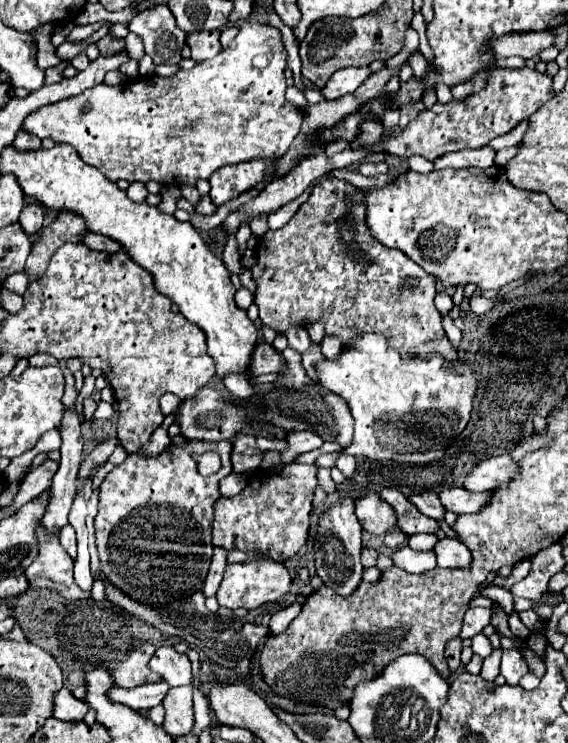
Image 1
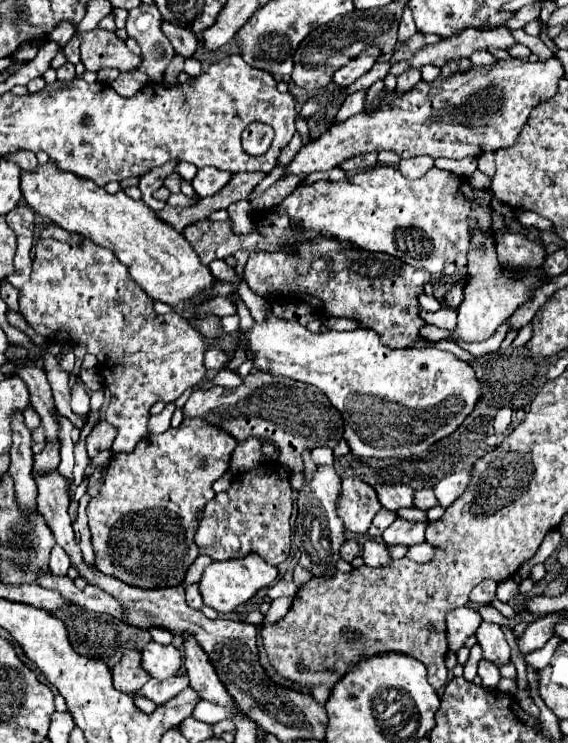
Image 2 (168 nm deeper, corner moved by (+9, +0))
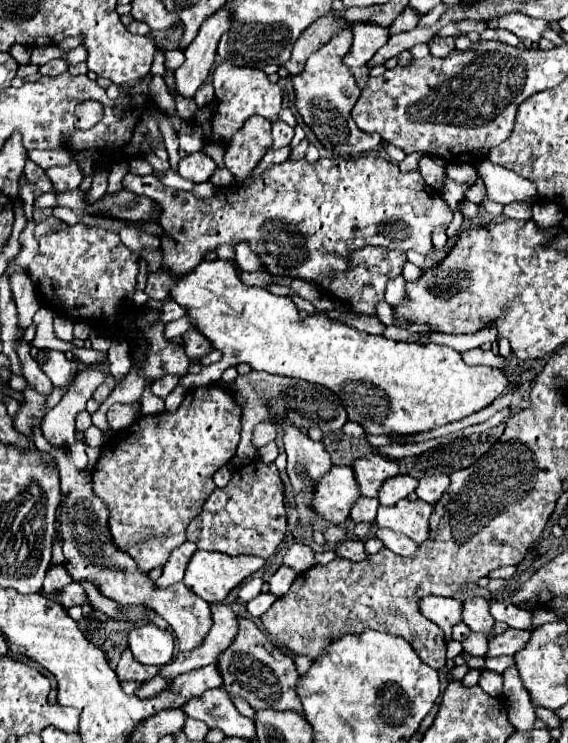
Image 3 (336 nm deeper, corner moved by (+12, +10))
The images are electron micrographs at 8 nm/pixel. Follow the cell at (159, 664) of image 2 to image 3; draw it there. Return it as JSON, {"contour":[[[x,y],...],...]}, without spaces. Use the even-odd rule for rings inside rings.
{"contour":[[[154,623],[134,627],[128,633],[128,649],[142,665],[166,665],[172,661],[174,637],[168,629],[160,629]]]}

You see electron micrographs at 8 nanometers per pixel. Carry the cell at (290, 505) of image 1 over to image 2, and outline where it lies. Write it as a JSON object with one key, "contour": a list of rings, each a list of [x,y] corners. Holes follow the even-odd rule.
{"contour":[[[259,465],[239,475],[227,491],[217,493],[205,505],[195,543],[203,555],[209,555],[215,561],[227,561],[257,553],[269,565],[277,567],[289,557],[291,549],[291,509],[293,489],[287,473],[281,477],[273,467]]]}

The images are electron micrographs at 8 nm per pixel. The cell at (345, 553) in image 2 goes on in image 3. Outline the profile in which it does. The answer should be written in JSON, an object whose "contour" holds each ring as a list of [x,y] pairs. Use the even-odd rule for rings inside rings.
{"contour":[[[332,525],[332,527],[328,527],[324,531],[324,537],[326,537],[328,543],[340,543],[340,541],[346,539],[346,531],[340,529],[340,527],[336,527],[336,525]]]}

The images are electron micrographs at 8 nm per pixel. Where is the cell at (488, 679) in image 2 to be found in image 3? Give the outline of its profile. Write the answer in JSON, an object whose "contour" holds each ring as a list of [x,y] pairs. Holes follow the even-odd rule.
{"contour":[[[482,671],[480,683],[478,683],[490,697],[500,697],[502,695],[502,675],[494,671]]]}

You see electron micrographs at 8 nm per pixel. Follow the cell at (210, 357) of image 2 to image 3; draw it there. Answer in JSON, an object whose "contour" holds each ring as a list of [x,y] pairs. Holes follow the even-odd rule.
{"contour":[[[188,329],[188,333],[184,333],[182,345],[184,345],[184,351],[188,353],[190,359],[200,359],[200,357],[204,357],[206,353],[212,351],[210,341],[204,339],[204,335],[198,333],[196,329]]]}

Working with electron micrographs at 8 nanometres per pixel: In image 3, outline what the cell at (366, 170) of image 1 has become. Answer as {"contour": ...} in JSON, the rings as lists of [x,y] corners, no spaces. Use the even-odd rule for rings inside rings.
{"contour":[[[342,29],[326,45],[322,45],[316,53],[310,55],[302,73],[292,75],[292,85],[294,85],[296,109],[302,115],[304,123],[320,139],[324,149],[332,155],[354,157],[378,147],[382,143],[382,137],[378,133],[364,133],[350,115],[352,107],[356,105],[360,97],[360,87],[356,85],[352,69],[348,69],[342,63],[350,45],[352,45],[352,33],[348,29]]]}

